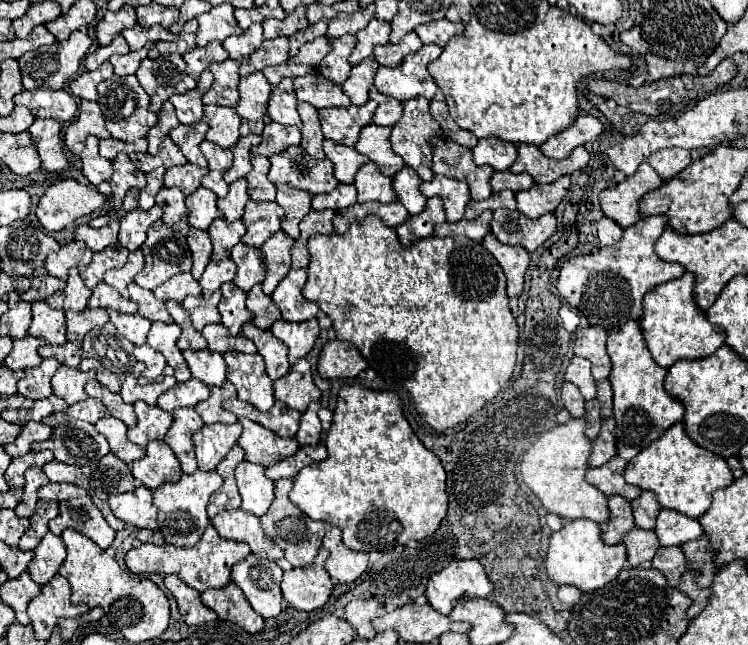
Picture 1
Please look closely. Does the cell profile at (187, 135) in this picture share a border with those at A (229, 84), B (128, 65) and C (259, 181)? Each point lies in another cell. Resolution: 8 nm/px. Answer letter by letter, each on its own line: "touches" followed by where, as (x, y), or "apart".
A: apart
B: apart
C: apart

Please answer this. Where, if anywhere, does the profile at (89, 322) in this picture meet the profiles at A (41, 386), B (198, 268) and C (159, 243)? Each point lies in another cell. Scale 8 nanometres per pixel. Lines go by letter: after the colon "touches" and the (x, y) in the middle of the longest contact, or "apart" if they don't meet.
A: apart
B: apart
C: apart

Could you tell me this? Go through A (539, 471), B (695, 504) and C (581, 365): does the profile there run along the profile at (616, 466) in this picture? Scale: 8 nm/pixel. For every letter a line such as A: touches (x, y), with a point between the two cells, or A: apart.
A: touches (593, 485)
B: touches (627, 482)
C: apart

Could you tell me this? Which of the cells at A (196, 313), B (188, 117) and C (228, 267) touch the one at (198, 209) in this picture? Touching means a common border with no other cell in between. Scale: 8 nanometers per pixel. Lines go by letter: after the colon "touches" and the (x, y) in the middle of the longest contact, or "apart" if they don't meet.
A: apart
B: apart
C: apart

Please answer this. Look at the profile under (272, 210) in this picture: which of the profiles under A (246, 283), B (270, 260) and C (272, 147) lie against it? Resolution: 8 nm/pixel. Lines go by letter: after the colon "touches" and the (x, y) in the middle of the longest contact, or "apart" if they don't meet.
A: touches (249, 245)
B: touches (269, 237)
C: apart

